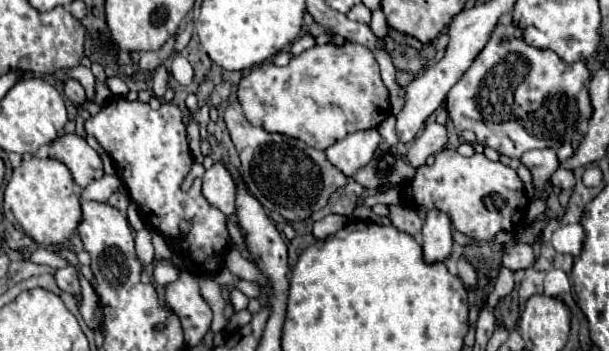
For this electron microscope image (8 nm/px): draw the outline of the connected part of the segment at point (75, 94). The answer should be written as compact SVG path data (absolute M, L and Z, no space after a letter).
M65 83L65 97L75 105L83 105L87 101L85 89L79 83Z

